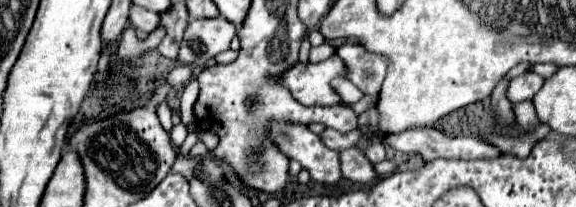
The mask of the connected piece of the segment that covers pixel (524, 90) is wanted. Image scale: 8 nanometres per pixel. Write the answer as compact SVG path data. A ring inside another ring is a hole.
M524 73L524 75L520 75L520 77L516 77L516 79L510 81L506 97L512 103L528 101L528 99L532 99L538 93L538 89L542 87L542 83L544 83L544 79L540 75L536 75L536 73Z

